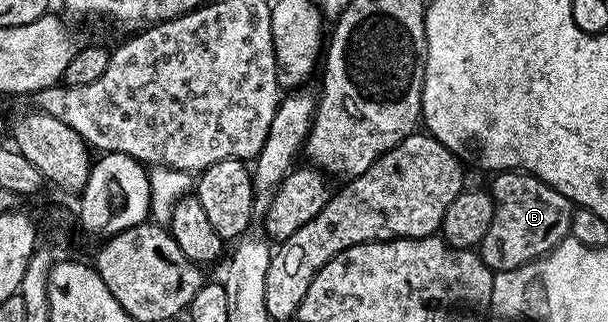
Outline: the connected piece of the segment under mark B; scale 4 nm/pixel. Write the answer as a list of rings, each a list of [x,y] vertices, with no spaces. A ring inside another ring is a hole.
[[[504,170],[493,175],[488,186],[489,192],[494,197],[494,215],[492,216],[492,228],[488,228],[488,236],[484,236],[480,253],[484,264],[495,272],[520,268],[524,264],[543,258],[552,248],[556,248],[570,237],[570,225],[575,212],[575,205],[556,188],[544,184],[536,176],[527,174],[521,170]]]

